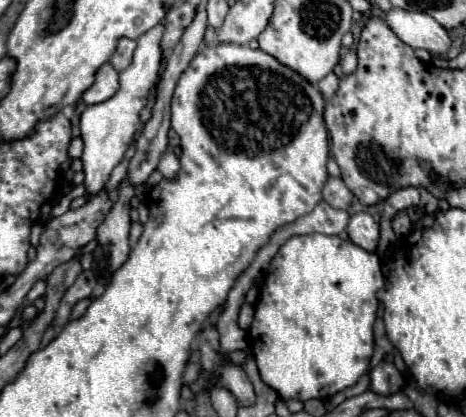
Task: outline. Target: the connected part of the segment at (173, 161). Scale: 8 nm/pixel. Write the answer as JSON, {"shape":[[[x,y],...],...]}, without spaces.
{"shape":[[[172,150],[164,152],[164,156],[162,156],[160,164],[158,164],[158,172],[160,172],[164,178],[170,180],[170,178],[174,178],[174,176],[178,174],[178,170],[180,170],[180,162],[178,162],[176,154],[174,154]]]}

